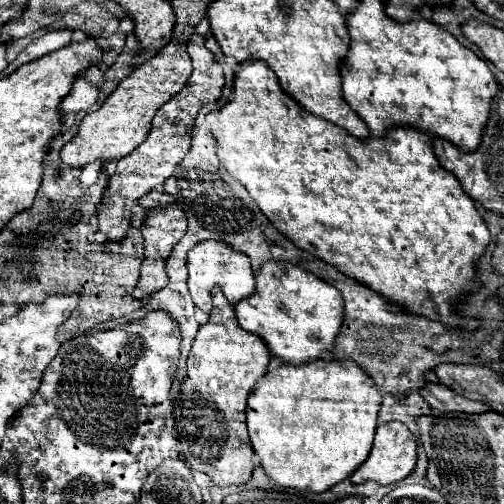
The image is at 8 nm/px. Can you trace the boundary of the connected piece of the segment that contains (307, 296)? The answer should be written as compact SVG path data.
M265 263L255 281L255 293L239 301L235 313L239 325L261 337L273 357L285 365L301 365L323 359L333 351L345 323L343 299L333 285L291 263Z

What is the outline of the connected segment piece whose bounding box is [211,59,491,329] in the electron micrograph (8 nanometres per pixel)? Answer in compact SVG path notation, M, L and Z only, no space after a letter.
M247 59L247 63L239 63L239 71L235 73L235 81L233 81L233 99L227 101L219 111L211 113L211 133L217 141L217 157L223 165L223 169L235 177L253 197L253 201L257 203L257 207L265 213L265 217L279 229L283 231L283 235L287 235L293 243L297 243L301 249L313 253L315 257L321 257L323 261L331 263L333 267L337 267L339 271L343 271L345 275L351 275L353 279L359 279L365 285L371 285L375 291L383 293L387 299L391 299L393 303L405 305L409 311L427 315L429 319L439 319L439 321L447 321L449 325L463 325L465 329L477 329L479 321L475 319L461 319L457 317L453 311L453 299L457 299L459 295L473 291L477 287L475 279L475 261L477 257L483 255L483 251L487 249L491 235L487 231L487 225L483 221L483 217L477 213L475 209L475 201L463 191L463 187L459 185L457 177L451 175L451 171L443 169L439 165L439 161L435 159L433 147L431 147L431 135L427 135L421 129L415 127L391 127L387 131L387 135L383 137L375 137L369 135L367 139L357 139L351 133L347 133L343 127L333 125L331 121L325 121L309 111L305 111L295 99L291 99L291 95L287 95L281 85L277 75L271 71L271 67L265 61L259 59Z

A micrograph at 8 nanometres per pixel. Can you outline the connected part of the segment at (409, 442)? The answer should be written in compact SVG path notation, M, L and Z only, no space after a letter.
M383 423L377 427L375 443L367 461L349 477L349 481L355 485L365 483L365 481L375 481L381 485L399 483L413 471L415 461L417 461L417 443L413 439L413 433L403 423Z

